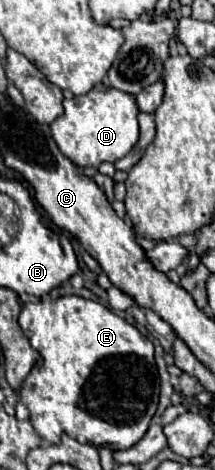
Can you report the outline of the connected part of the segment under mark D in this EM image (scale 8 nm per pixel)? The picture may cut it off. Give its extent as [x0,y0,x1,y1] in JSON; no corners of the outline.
[50,83,138,167]

